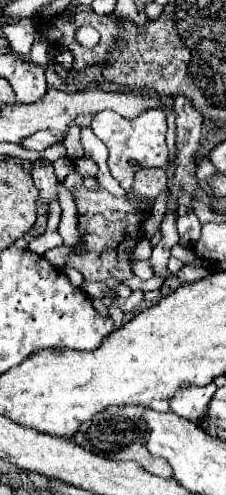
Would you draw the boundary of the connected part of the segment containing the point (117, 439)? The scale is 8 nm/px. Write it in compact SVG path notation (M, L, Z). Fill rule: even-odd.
M145 407L113 409L113 415L111 415L111 409L105 409L103 413L97 413L97 417L93 417L91 421L87 421L79 427L79 431L75 433L75 443L81 445L83 449L89 449L93 455L109 457L109 459L137 461L147 473L153 473L157 477L171 477L171 469L169 469L167 461L165 459L153 459L149 455L149 451L145 449L147 425L143 421L143 413L145 413ZM105 425L113 425L113 427L105 427Z

